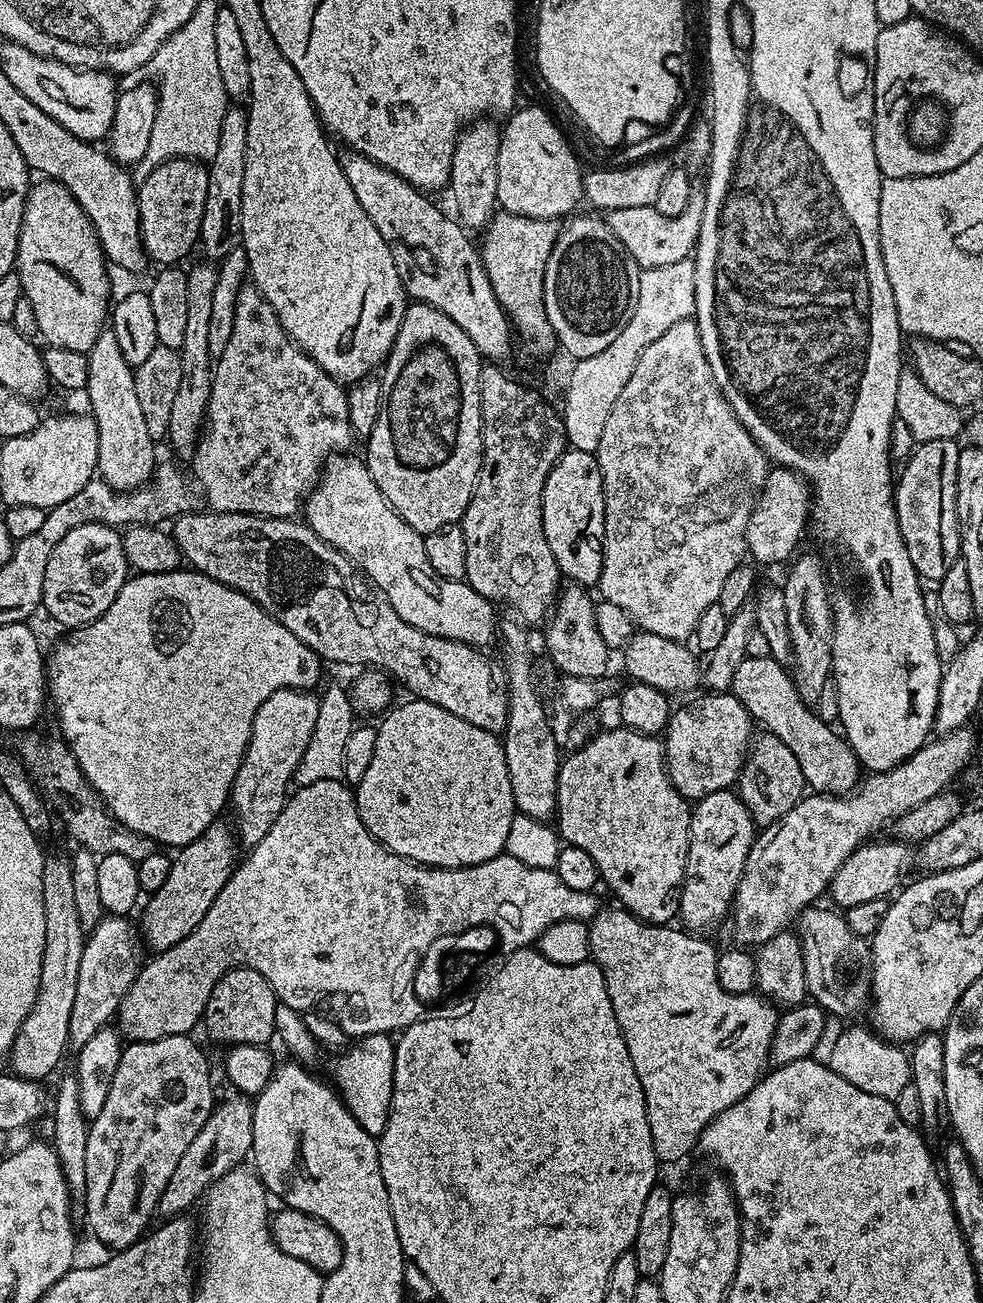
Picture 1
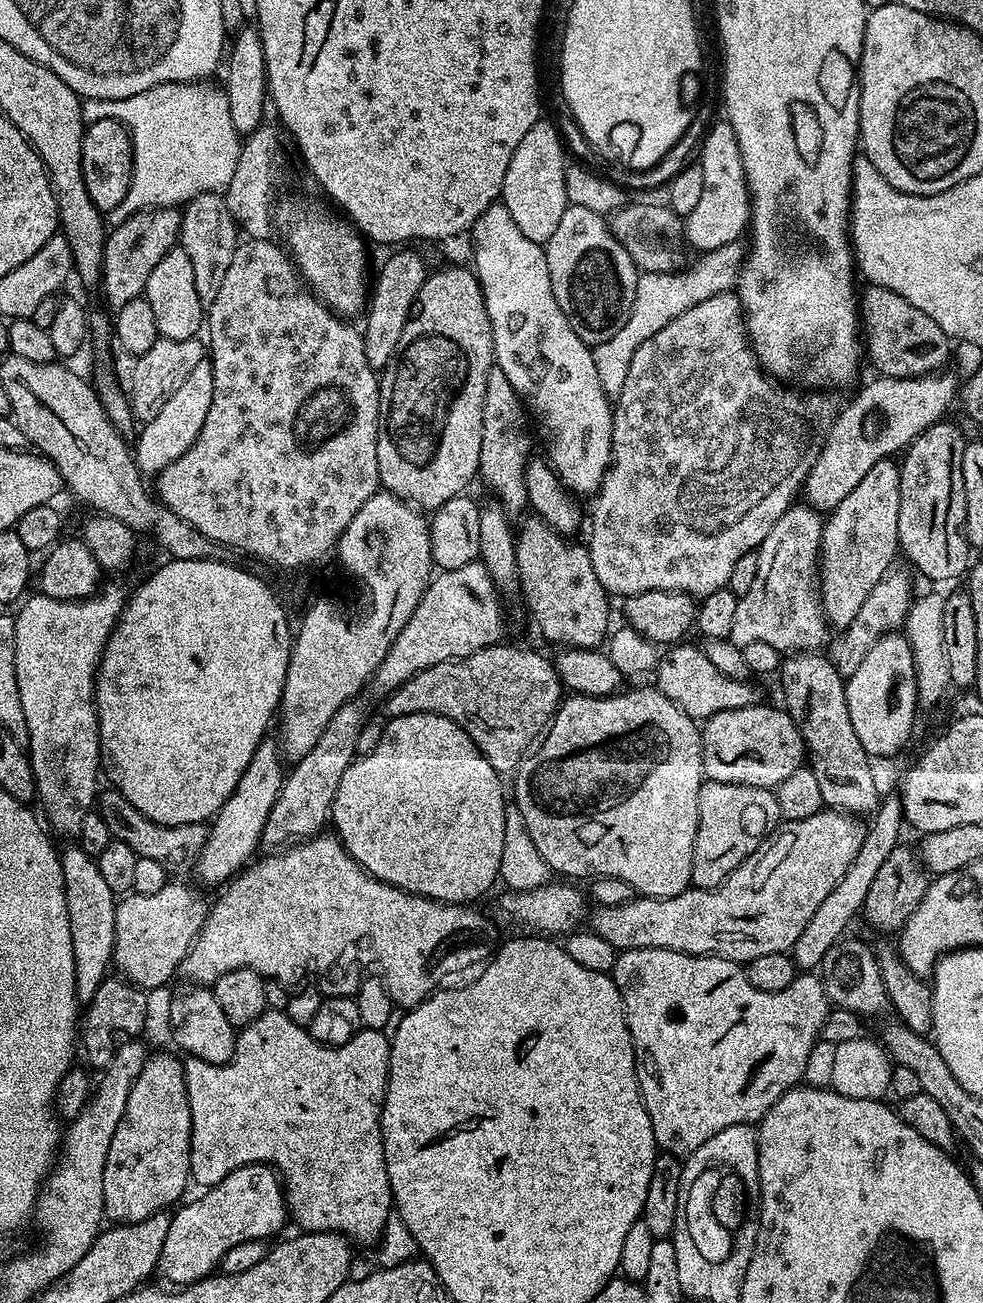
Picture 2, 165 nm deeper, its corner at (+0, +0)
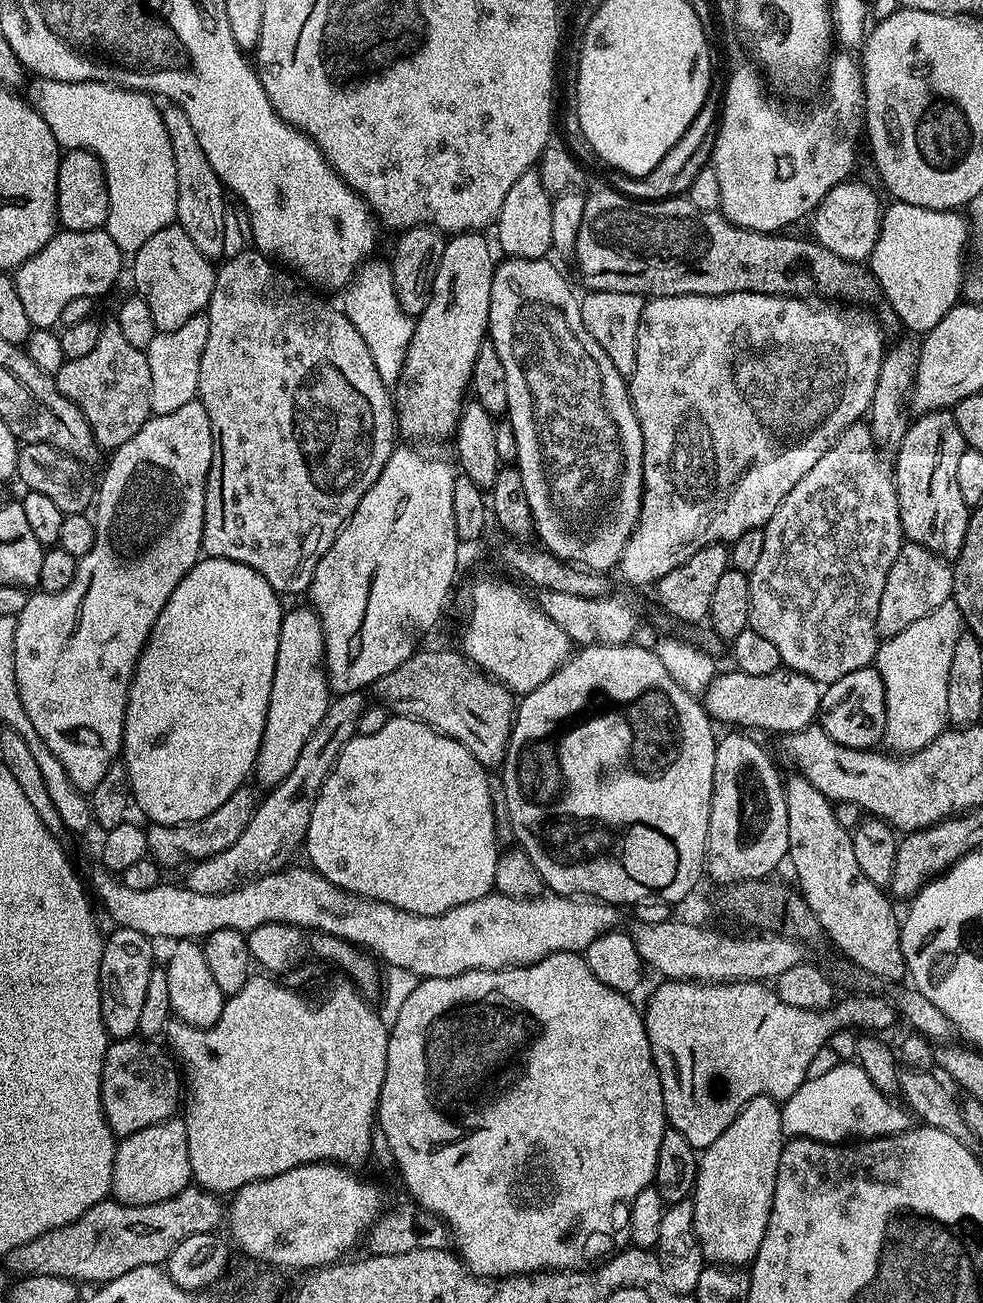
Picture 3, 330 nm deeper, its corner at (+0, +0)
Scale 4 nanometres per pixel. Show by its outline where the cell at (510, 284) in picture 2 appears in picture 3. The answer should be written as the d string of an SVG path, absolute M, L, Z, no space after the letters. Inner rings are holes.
M504 258L492 269L492 285L490 286L490 318L488 319L488 336L494 350L498 350L498 358L502 358L502 366L506 369L506 398L508 410L507 423L512 429L512 437L516 443L515 467L522 474L522 490L532 515L532 530L535 539L540 539L543 551L551 553L567 564L575 564L589 572L607 573L608 568L615 569L620 563L620 554L630 534L636 528L640 517L640 503L644 497L644 479L642 478L642 430L638 426L638 418L634 414L632 399L628 397L626 378L614 370L614 362L606 358L606 350L590 338L586 326L582 322L580 302L577 293L572 293L568 280L551 264L551 259L517 260Z

